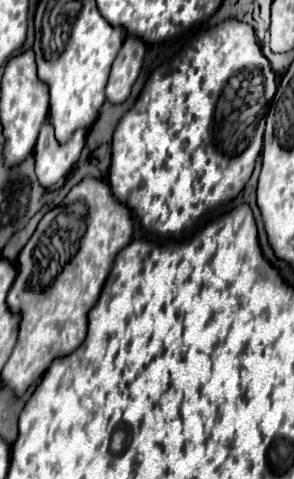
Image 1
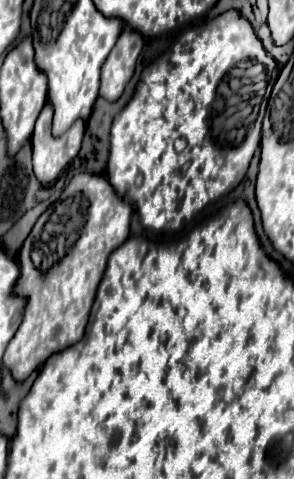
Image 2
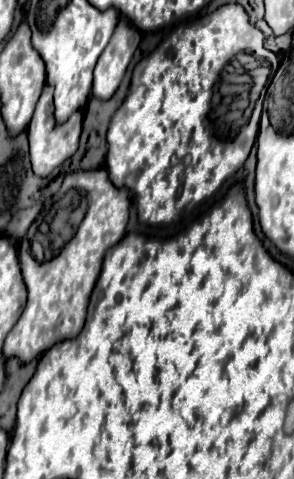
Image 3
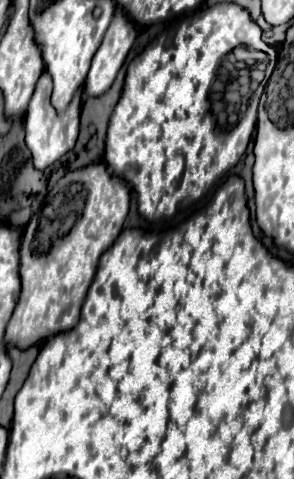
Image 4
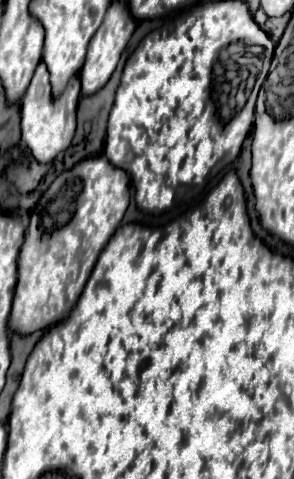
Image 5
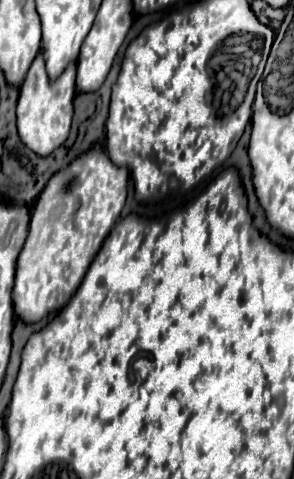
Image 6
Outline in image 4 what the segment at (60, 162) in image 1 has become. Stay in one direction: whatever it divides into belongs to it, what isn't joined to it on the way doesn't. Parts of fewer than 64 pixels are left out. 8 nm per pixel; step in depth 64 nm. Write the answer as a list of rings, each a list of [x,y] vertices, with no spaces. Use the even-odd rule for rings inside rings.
[[[44,70],[40,74],[40,80],[36,82],[32,100],[28,104],[28,110],[24,114],[24,130],[26,130],[26,146],[32,152],[32,160],[34,166],[38,170],[48,168],[50,164],[54,164],[62,154],[66,154],[68,150],[74,148],[74,142],[78,138],[78,118],[80,118],[80,96],[82,92],[76,92],[76,96],[72,98],[72,104],[68,104],[68,108],[64,112],[56,112],[50,104],[50,94],[52,94],[52,78],[48,76],[48,72]]]

